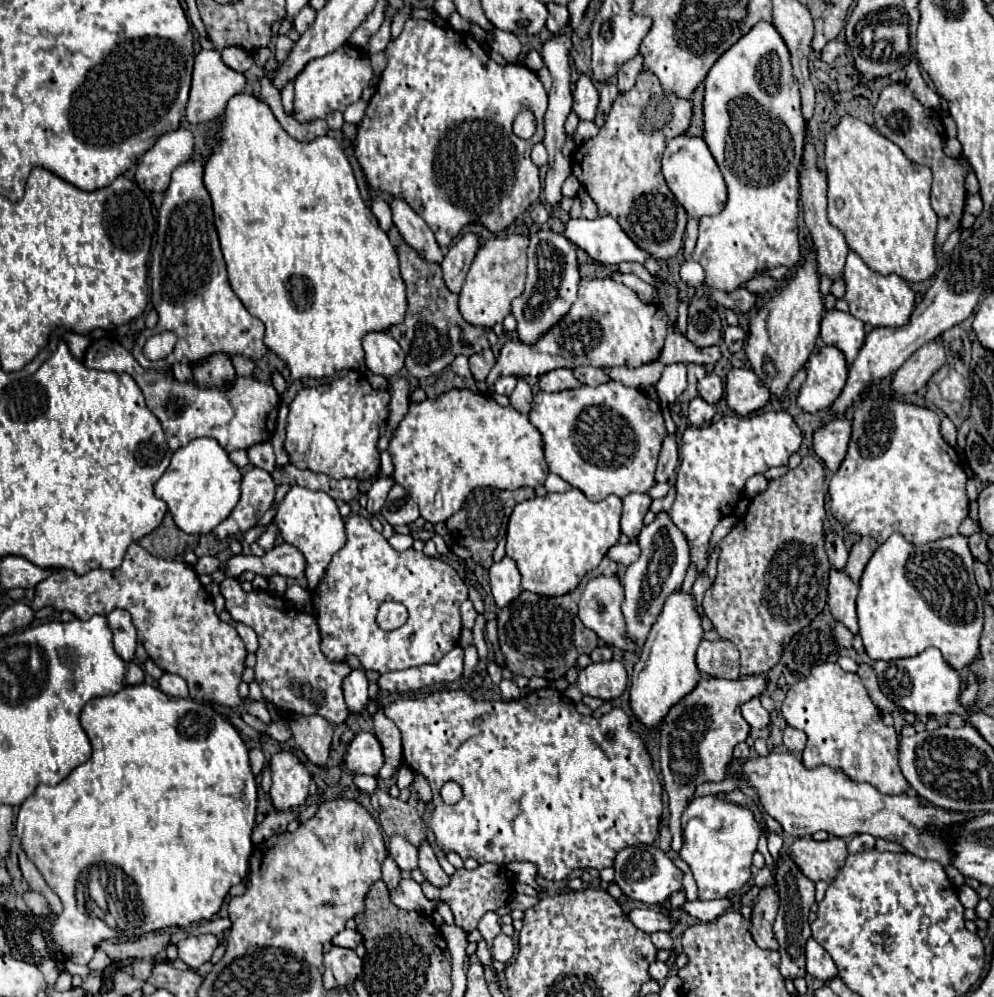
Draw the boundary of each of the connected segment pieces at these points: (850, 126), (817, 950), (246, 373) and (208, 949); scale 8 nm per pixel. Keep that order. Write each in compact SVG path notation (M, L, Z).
M845 115L841 117L841 121L831 129L831 133L827 135L825 139L825 167L827 167L827 185L829 185L829 191L827 191L827 199L829 199L829 221L833 227L837 227L845 239L847 239L847 245L849 249L853 249L855 253L861 255L861 259L867 263L869 269L875 269L877 273L883 273L883 275L889 275L889 273L895 273L907 281L925 281L927 277L931 277L937 269L937 261L935 261L935 231L937 231L937 213L933 211L931 207L931 199L929 199L929 191L931 191L931 169L923 167L923 165L917 165L913 161L909 161L905 157L905 153L901 151L901 147L897 147L895 143L891 143L887 137L883 137L881 133L877 133L873 127L869 127L867 123L851 117L851 115Z
M807 939L805 945L805 953L807 953L807 973L821 979L821 981L829 981L831 977L837 975L837 967L831 959L831 955L813 939Z
M233 355L233 367L237 371L239 377L251 377L255 373L255 363L249 359L249 357L243 357L243 355Z
M207 933L203 935L203 939L199 935L189 935L185 937L183 941L177 943L177 949L179 949L179 959L185 961L189 967L197 969L201 967L205 961L211 959L215 947L219 945L217 937Z

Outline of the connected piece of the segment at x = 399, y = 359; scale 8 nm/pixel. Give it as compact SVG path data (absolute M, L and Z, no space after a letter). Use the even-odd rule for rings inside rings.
M371 331L363 337L365 361L373 373L393 377L403 369L405 353L389 331Z

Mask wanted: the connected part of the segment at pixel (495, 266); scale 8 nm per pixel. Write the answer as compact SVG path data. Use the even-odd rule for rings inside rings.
M517 225L501 235L489 239L475 255L471 269L467 273L465 285L459 293L459 311L463 319L471 325L493 327L501 323L505 315L511 313L511 301L523 293L525 285L525 269L527 269L527 229L525 225Z

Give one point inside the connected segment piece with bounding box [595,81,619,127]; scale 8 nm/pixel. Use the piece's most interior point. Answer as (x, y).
(609, 91)

